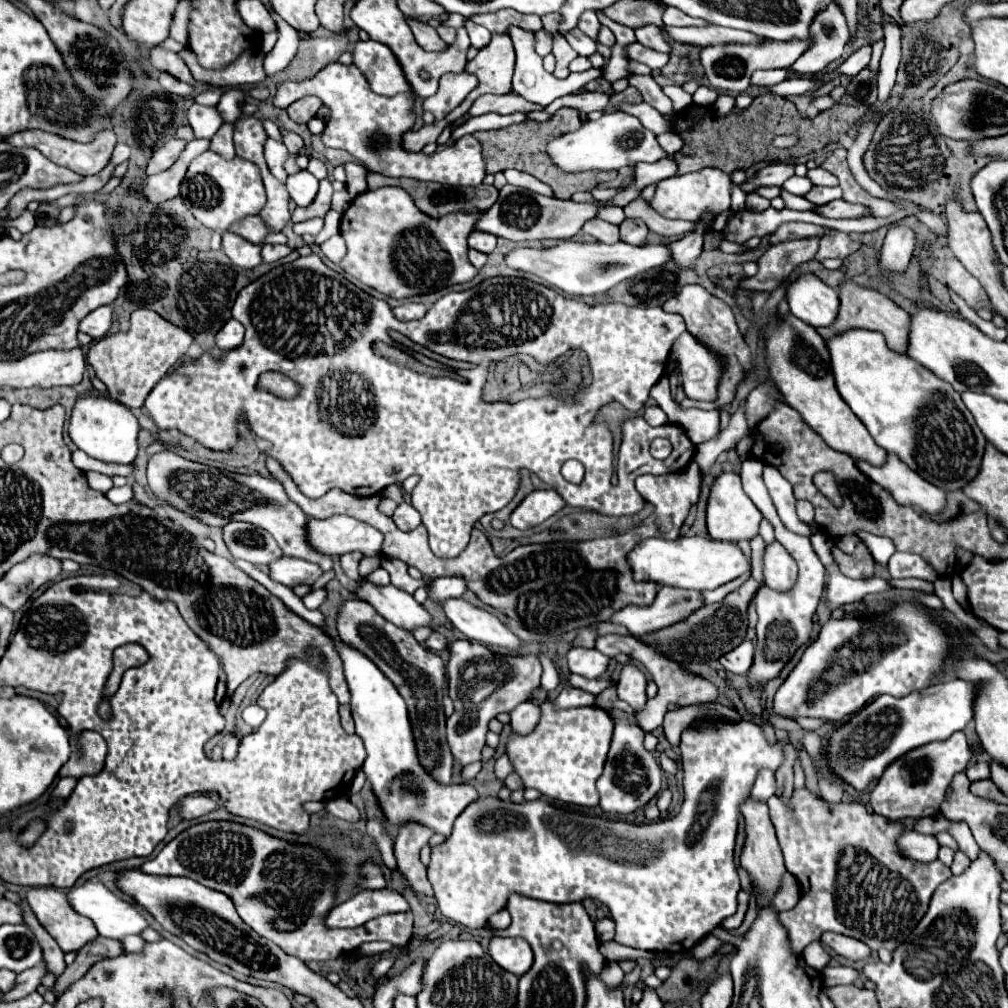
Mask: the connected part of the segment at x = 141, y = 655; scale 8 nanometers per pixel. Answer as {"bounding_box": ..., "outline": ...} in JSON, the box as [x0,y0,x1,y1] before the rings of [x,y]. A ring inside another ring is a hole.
{"bounding_box":[107,643,149,693],"outline":[[[127,643],[115,649],[113,653],[113,671],[107,679],[107,693],[117,691],[119,683],[121,683],[121,675],[137,665],[143,665],[149,659],[149,655],[145,653],[145,649],[141,649],[141,645],[137,643]]]}

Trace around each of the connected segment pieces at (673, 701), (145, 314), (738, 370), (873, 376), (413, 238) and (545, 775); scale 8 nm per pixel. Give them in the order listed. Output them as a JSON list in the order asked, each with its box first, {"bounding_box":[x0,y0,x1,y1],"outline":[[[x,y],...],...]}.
[{"bounding_box":[595,635,719,733],"outline":[[[605,635],[605,637],[597,637],[595,647],[597,647],[601,653],[605,653],[607,657],[617,657],[619,653],[625,653],[625,655],[629,655],[631,659],[641,661],[641,663],[647,667],[647,671],[651,673],[653,681],[659,685],[657,695],[647,703],[649,707],[647,707],[645,711],[637,713],[639,727],[641,727],[645,733],[659,729],[659,727],[661,727],[661,717],[663,717],[663,713],[665,713],[667,709],[675,707],[677,703],[681,703],[681,705],[683,705],[683,703],[685,703],[685,705],[699,705],[699,703],[717,703],[717,699],[719,699],[719,689],[717,689],[717,685],[713,685],[711,681],[707,681],[707,679],[701,677],[701,675],[695,675],[695,673],[687,671],[681,663],[675,663],[673,659],[667,659],[667,655],[663,655],[663,653],[659,651],[659,647],[655,647],[655,645],[647,645],[647,643],[643,643],[643,641],[637,641],[637,639],[631,637],[631,635]]]},{"bounding_box":[87,309,193,409],"outline":[[[137,309],[129,317],[129,329],[99,339],[89,349],[87,361],[95,369],[95,375],[107,385],[109,397],[131,409],[143,405],[147,393],[177,361],[181,361],[191,343],[193,337],[181,327],[173,327],[171,321],[151,309]]]},{"bounding_box":[663,285,751,407],"outline":[[[687,285],[687,287],[681,289],[679,295],[667,299],[663,303],[663,309],[667,313],[679,313],[685,319],[685,325],[687,325],[689,333],[693,333],[701,343],[705,343],[713,351],[719,351],[727,359],[727,369],[725,369],[723,377],[721,377],[721,383],[719,383],[717,405],[723,407],[725,403],[731,403],[733,397],[735,397],[737,383],[745,377],[747,369],[751,369],[751,353],[749,353],[747,343],[743,341],[743,335],[739,333],[739,329],[735,325],[735,315],[731,311],[731,307],[725,301],[711,295],[705,287]]]},{"bounding_box":[827,329,987,491],"outline":[[[865,329],[845,331],[829,339],[827,345],[831,353],[831,365],[839,395],[845,399],[851,411],[863,421],[863,425],[867,427],[867,431],[871,433],[879,447],[883,447],[887,453],[897,455],[925,481],[945,491],[961,489],[967,483],[971,483],[975,475],[979,475],[979,465],[983,459],[987,439],[983,439],[983,433],[979,431],[973,415],[967,411],[967,407],[963,407],[961,395],[947,381],[935,377],[929,369],[913,361],[909,355],[891,351],[883,335],[875,331]]]},{"bounding_box":[339,187,483,299],"outline":[[[401,187],[365,191],[351,201],[341,217],[347,255],[339,265],[361,283],[395,299],[469,283],[477,275],[477,269],[467,259],[467,238],[483,213],[458,211],[433,221],[433,217],[423,215],[415,207],[413,199]]]},{"bounding_box":[507,699,615,807],"outline":[[[549,699],[543,701],[539,709],[541,719],[529,735],[511,733],[507,739],[507,755],[517,775],[523,779],[525,787],[533,787],[549,799],[595,807],[599,803],[595,779],[601,775],[607,759],[615,729],[613,717],[595,705],[555,709],[555,703]]]}]

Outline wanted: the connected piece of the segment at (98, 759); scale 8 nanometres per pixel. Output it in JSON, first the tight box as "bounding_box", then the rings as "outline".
{"bounding_box":[47,705,107,777],"outline":[[[47,705],[49,711],[59,719],[59,723],[63,725],[63,729],[69,731],[69,739],[71,739],[71,759],[61,767],[59,777],[83,777],[83,775],[95,775],[101,771],[105,755],[107,755],[107,745],[105,739],[97,733],[97,731],[81,731],[81,733],[73,733],[71,727],[67,727],[67,721],[57,713],[57,709],[53,709],[51,705]]]}

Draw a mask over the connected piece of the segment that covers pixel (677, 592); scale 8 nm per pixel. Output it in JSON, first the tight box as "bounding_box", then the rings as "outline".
{"bounding_box":[611,587,701,637],"outline":[[[659,587],[655,601],[647,607],[623,607],[611,617],[611,623],[627,627],[635,637],[673,625],[675,621],[691,615],[701,607],[701,597],[697,591],[683,591],[675,587]]]}

